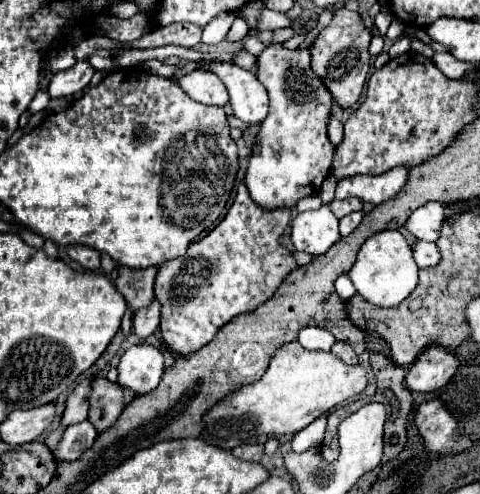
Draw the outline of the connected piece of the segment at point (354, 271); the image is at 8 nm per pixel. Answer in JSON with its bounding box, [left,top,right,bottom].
[349,231,419,307]

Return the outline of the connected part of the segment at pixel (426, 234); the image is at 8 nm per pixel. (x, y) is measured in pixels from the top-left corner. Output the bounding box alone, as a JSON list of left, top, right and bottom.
[405,203,445,241]

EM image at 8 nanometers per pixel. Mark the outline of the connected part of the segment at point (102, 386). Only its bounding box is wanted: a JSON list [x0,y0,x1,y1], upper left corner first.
[89,379,125,433]

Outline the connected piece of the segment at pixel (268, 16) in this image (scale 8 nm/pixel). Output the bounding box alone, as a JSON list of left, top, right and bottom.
[261,9,293,31]

